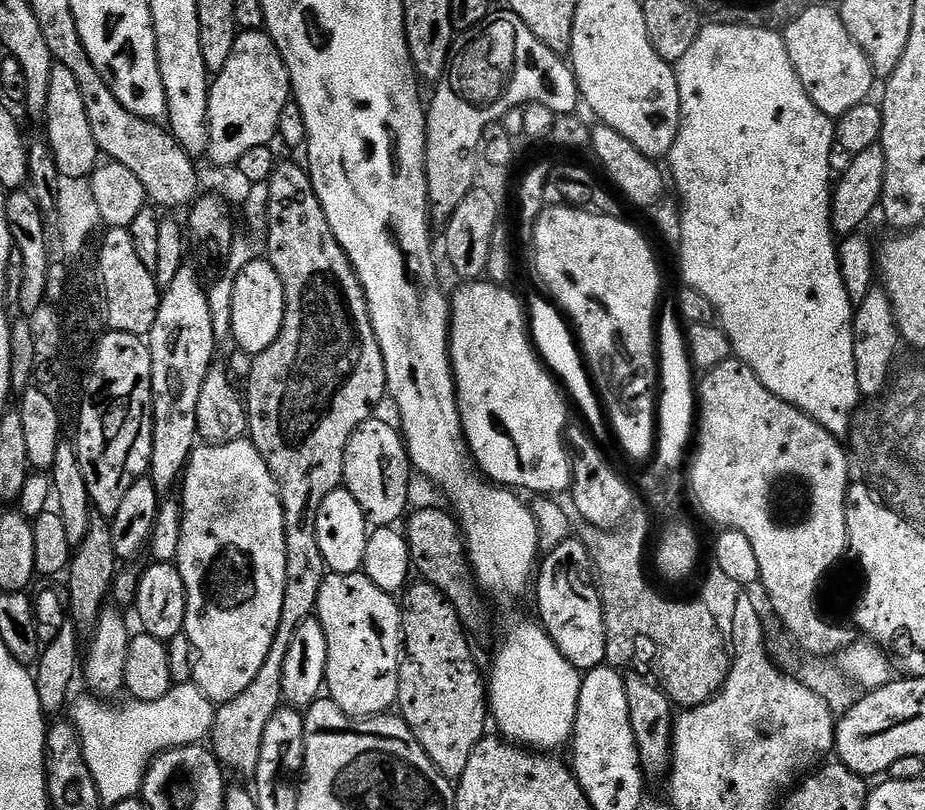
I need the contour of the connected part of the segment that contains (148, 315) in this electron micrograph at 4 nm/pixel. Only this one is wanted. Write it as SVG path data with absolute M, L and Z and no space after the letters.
M127 228L112 229L104 265L104 284L108 284L108 308L112 308L112 324L116 324L116 332L144 338L151 332L154 318L158 318L162 288L152 277L153 269L144 265L132 234Z

